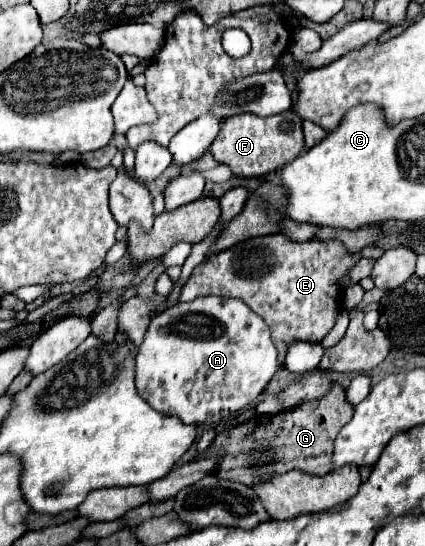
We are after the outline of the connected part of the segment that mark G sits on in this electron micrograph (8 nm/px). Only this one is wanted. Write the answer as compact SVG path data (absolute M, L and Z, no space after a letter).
M334 384L332 390L320 400L304 402L294 410L250 420L246 424L224 430L210 446L222 452L216 474L248 486L252 486L256 480L268 480L274 474L284 474L290 470L324 476L332 470L334 440L338 432L352 420L352 412L354 408L344 398L344 388Z

